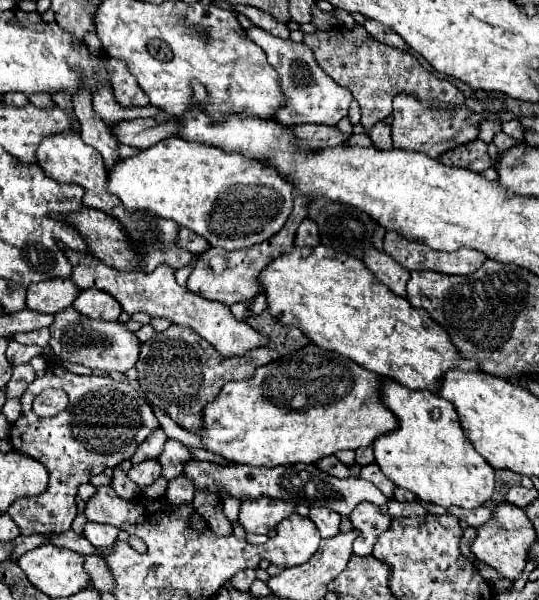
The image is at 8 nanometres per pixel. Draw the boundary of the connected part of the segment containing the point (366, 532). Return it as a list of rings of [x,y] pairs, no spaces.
[[[359,503],[351,511],[349,519],[353,523],[353,529],[359,531],[359,537],[353,543],[353,553],[355,555],[371,555],[373,543],[389,527],[391,517],[389,515],[383,515],[377,505]]]

